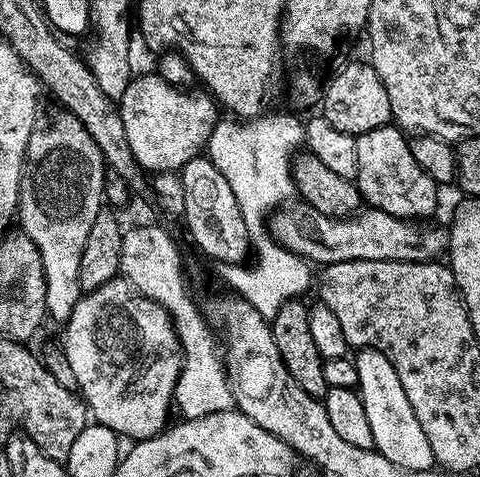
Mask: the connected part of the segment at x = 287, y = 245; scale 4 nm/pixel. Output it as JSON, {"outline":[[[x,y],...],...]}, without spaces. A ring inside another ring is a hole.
{"outline":[[[297,199],[273,210],[267,221],[267,232],[278,245],[287,251],[305,258],[310,263],[318,261],[321,265],[336,267],[350,261],[402,261],[403,263],[419,263],[420,261],[437,261],[446,252],[447,233],[433,223],[422,223],[420,220],[405,221],[402,217],[387,215],[387,211],[379,211],[365,207],[351,217],[328,217],[323,211],[315,211],[315,207]]]}

